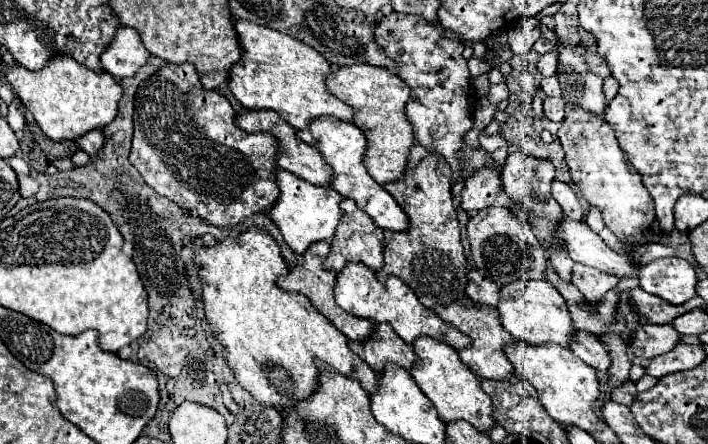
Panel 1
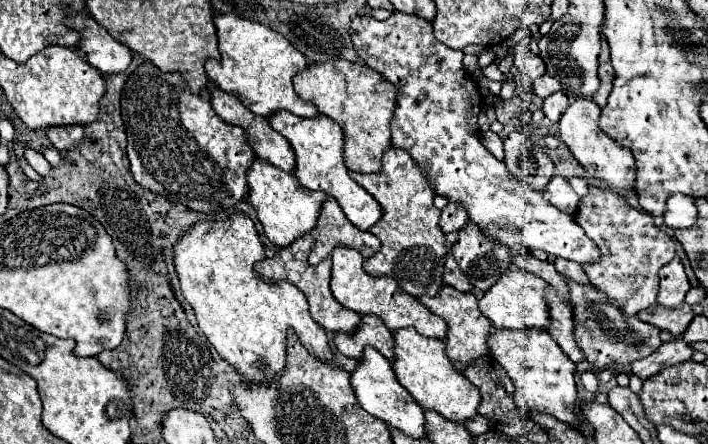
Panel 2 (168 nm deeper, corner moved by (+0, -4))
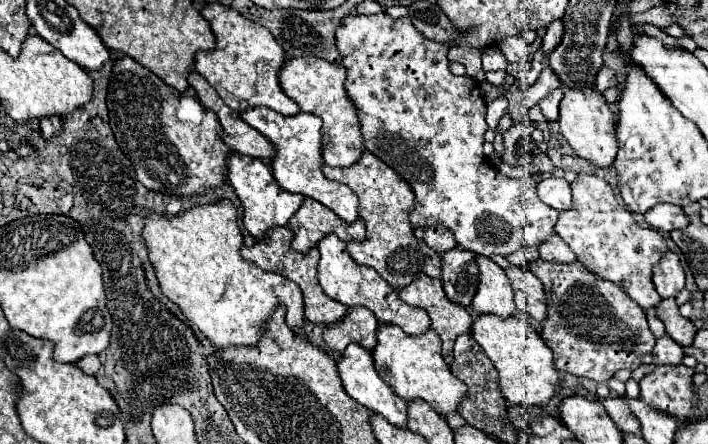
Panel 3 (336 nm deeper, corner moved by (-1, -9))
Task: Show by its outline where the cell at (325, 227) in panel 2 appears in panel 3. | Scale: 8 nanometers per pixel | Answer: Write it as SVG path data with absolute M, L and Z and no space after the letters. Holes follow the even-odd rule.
M306 198L304 204L300 206L298 214L292 216L290 220L290 230L294 232L292 248L298 252L310 252L310 248L316 248L322 238L328 234L336 234L344 242L362 242L366 240L366 230L362 220L356 220L352 224L346 224L344 220L338 220L330 208L324 204L318 204L316 200Z

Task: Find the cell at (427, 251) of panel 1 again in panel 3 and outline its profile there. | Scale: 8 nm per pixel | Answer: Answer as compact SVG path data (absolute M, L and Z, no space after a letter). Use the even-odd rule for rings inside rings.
M364 152L364 156L350 168L322 166L322 172L330 180L348 184L360 200L362 220L366 224L366 240L348 244L348 252L356 264L374 268L396 290L412 284L412 280L422 274L426 254L422 254L420 240L414 236L414 228L410 228L410 212L414 210L414 192L410 192L410 184L406 184L398 172L370 152Z

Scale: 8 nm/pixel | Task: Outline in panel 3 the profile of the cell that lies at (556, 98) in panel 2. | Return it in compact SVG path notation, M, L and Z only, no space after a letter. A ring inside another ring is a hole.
M558 88L558 90L554 90L552 94L548 94L548 96L538 104L540 110L542 110L542 114L544 114L550 122L558 120L558 106L560 106L562 96L564 96L564 90Z

